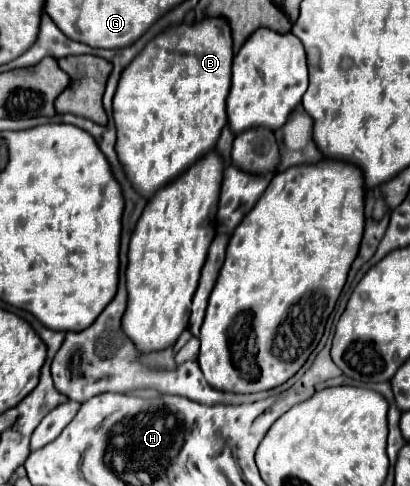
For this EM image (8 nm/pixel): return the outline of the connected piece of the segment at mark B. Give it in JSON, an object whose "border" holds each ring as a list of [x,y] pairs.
{"border":[[[204,18],[196,24],[172,24],[168,26],[168,30],[162,30],[156,38],[152,38],[144,50],[124,68],[120,82],[118,82],[118,90],[114,96],[114,122],[116,122],[116,130],[118,130],[118,140],[116,140],[116,152],[120,162],[124,164],[124,172],[130,178],[130,182],[134,184],[134,188],[138,192],[142,192],[144,196],[152,196],[158,188],[162,188],[164,184],[168,184],[170,180],[174,180],[176,176],[180,176],[184,170],[188,170],[198,158],[202,158],[208,150],[214,148],[220,130],[226,126],[226,96],[230,92],[230,78],[232,78],[232,32],[230,32],[230,24],[226,18]]]}

